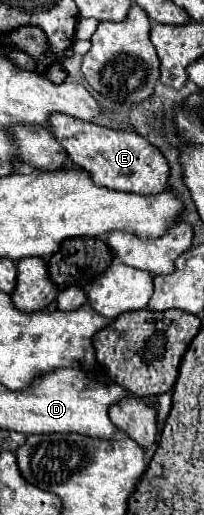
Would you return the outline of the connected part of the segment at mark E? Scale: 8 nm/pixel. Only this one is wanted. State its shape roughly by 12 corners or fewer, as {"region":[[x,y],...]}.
{"region":[[54,113],[48,131],[94,183],[156,195],[170,167],[138,133]]}

